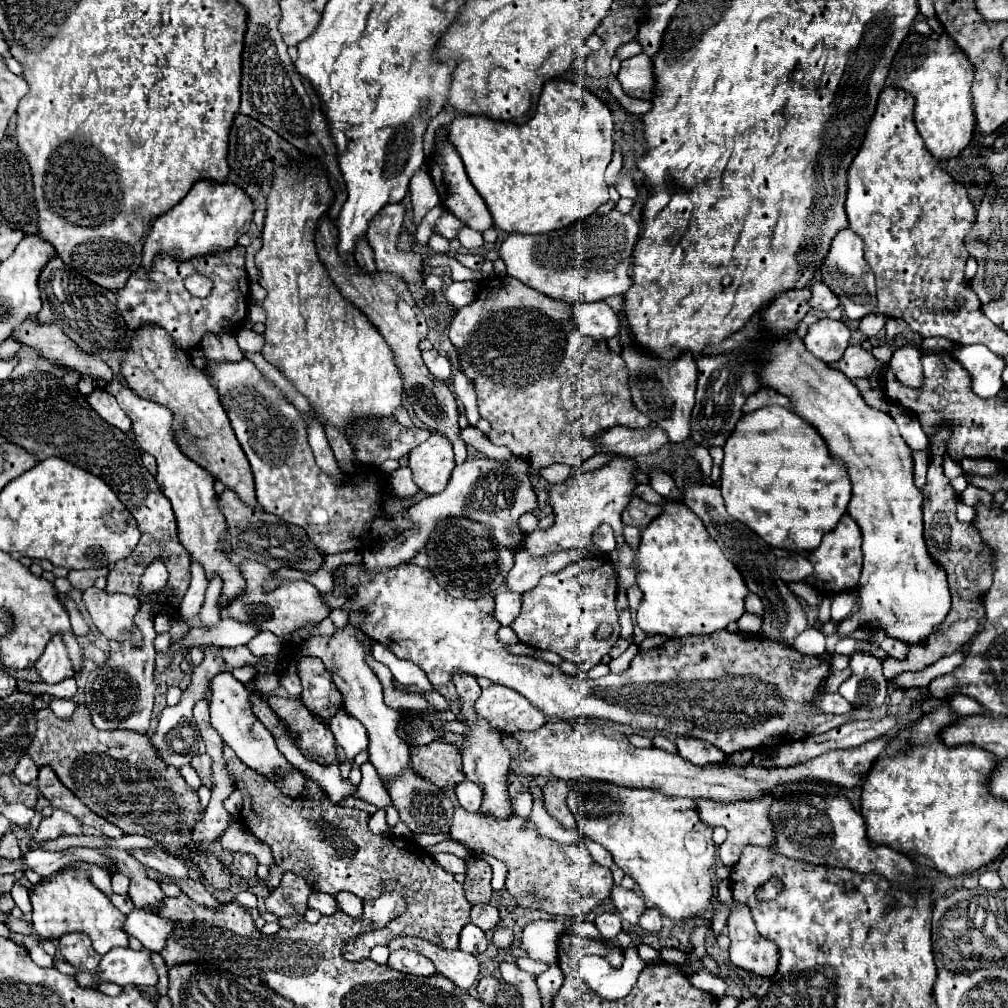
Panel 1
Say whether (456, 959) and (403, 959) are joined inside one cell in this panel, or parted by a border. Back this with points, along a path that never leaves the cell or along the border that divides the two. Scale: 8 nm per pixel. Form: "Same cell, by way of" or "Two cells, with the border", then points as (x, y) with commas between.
Two cells, with the border (390, 952), (402, 949), (417, 951), (419, 952), (419, 954), (425, 956), (426, 959), (429, 959), (431, 962), (433, 962), (438, 973)

